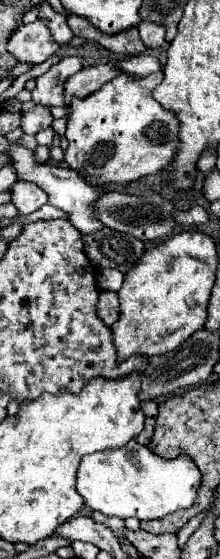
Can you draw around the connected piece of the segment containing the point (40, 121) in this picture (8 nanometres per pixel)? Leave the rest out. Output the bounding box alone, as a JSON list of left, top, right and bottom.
[20,106,54,134]

